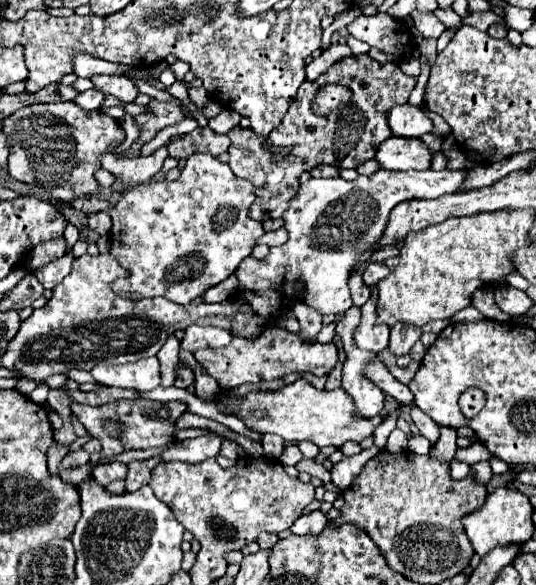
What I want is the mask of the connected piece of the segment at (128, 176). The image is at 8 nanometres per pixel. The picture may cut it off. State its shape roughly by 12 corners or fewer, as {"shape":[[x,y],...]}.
{"shape":[[167,144],[147,158],[105,154],[101,166],[117,178],[112,190],[123,192],[151,180],[163,166]]}

